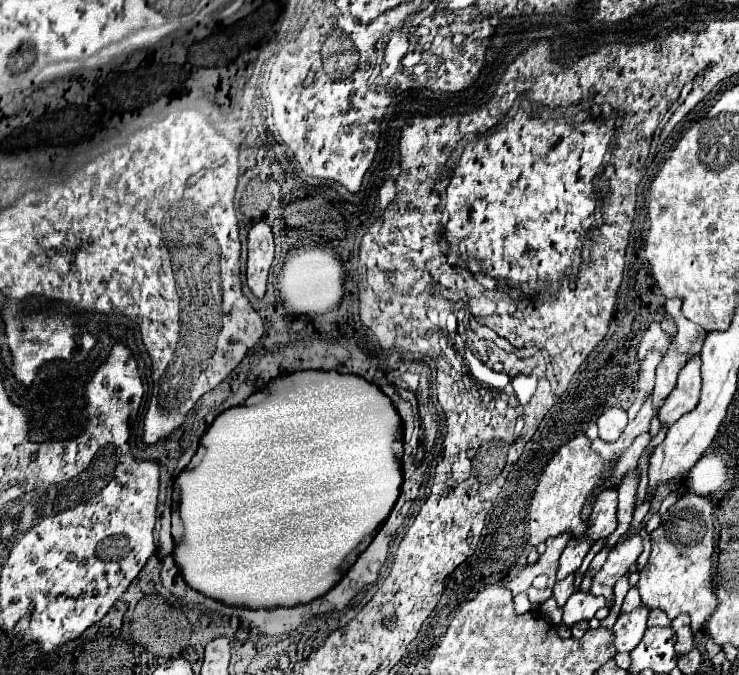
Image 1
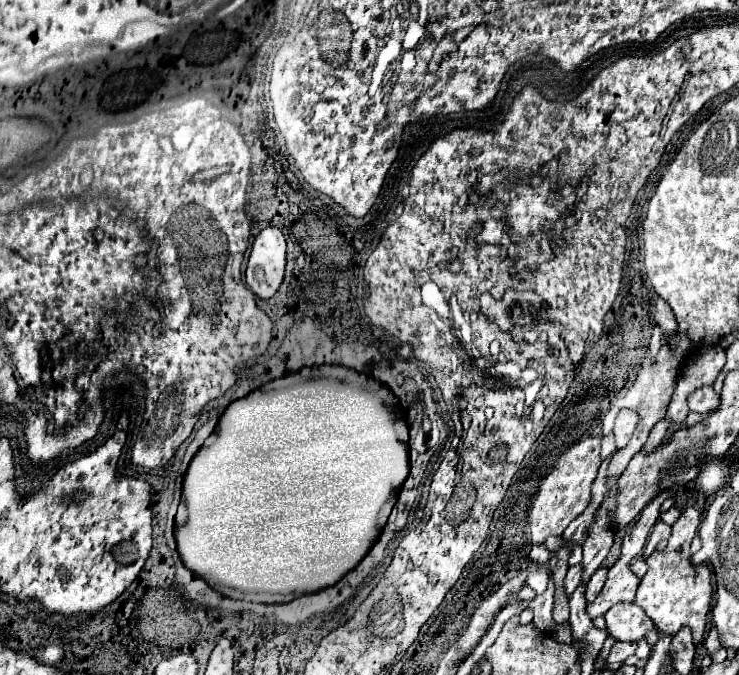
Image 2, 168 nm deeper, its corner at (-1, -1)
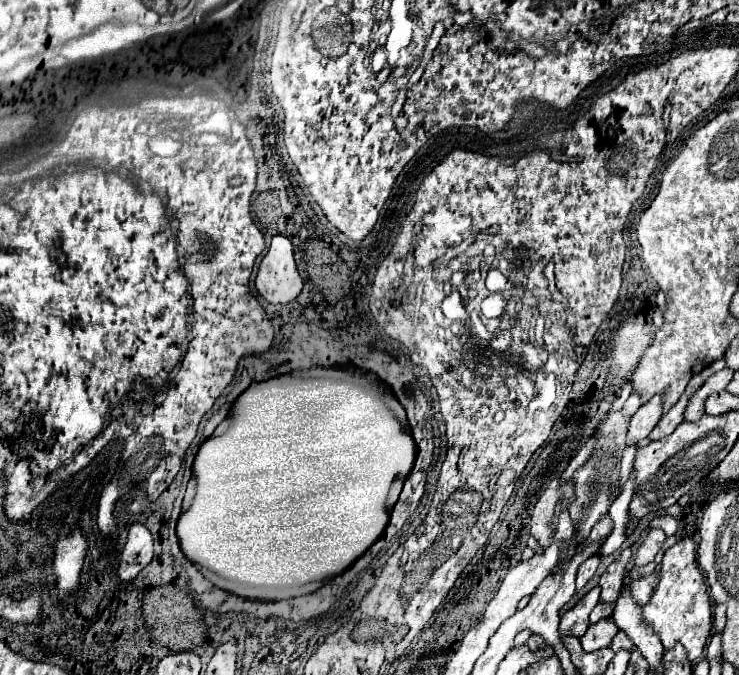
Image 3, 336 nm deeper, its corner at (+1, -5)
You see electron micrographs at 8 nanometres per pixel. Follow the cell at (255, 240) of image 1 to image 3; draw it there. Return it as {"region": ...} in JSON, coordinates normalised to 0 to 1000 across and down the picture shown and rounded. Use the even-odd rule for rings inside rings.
{"region":[[[371,348],[365,366],[352,387],[346,407],[346,431],[363,449],[390,449],[409,431],[409,413],[395,381],[395,360],[384,348]]]}

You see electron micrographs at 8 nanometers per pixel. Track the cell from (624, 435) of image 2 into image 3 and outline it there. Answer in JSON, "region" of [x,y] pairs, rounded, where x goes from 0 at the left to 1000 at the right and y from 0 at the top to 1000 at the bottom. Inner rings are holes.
{"region":[[[888,585],[853,618],[847,659],[861,659],[866,650],[874,650],[893,624],[893,618],[896,618],[896,588]]]}

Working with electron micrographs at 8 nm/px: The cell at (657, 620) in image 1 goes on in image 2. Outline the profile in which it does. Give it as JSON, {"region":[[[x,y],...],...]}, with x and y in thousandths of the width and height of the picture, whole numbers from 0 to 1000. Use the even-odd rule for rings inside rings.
{"region":[[[836,893],[817,911],[823,944],[831,950],[863,950],[874,935],[885,932],[880,914],[858,893]]]}

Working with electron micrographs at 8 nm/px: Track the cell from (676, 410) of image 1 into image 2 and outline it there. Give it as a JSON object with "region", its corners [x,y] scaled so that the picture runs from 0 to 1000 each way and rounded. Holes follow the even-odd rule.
{"region":[[[950,573],[950,579],[934,585],[931,591],[934,609],[942,609],[942,612],[961,612],[972,606],[972,600],[974,600],[974,585],[969,585],[963,573]]]}

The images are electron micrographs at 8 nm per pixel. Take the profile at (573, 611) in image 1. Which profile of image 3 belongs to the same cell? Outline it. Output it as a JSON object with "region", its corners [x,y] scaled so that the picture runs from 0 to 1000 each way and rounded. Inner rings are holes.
{"region":[[[853,807],[847,813],[842,813],[839,825],[831,828],[823,843],[817,846],[817,852],[812,855],[812,870],[815,870],[815,881],[812,881],[812,893],[828,893],[834,896],[839,876],[844,873],[844,849],[847,849],[847,837],[853,831],[853,825],[858,822],[861,807]]]}

